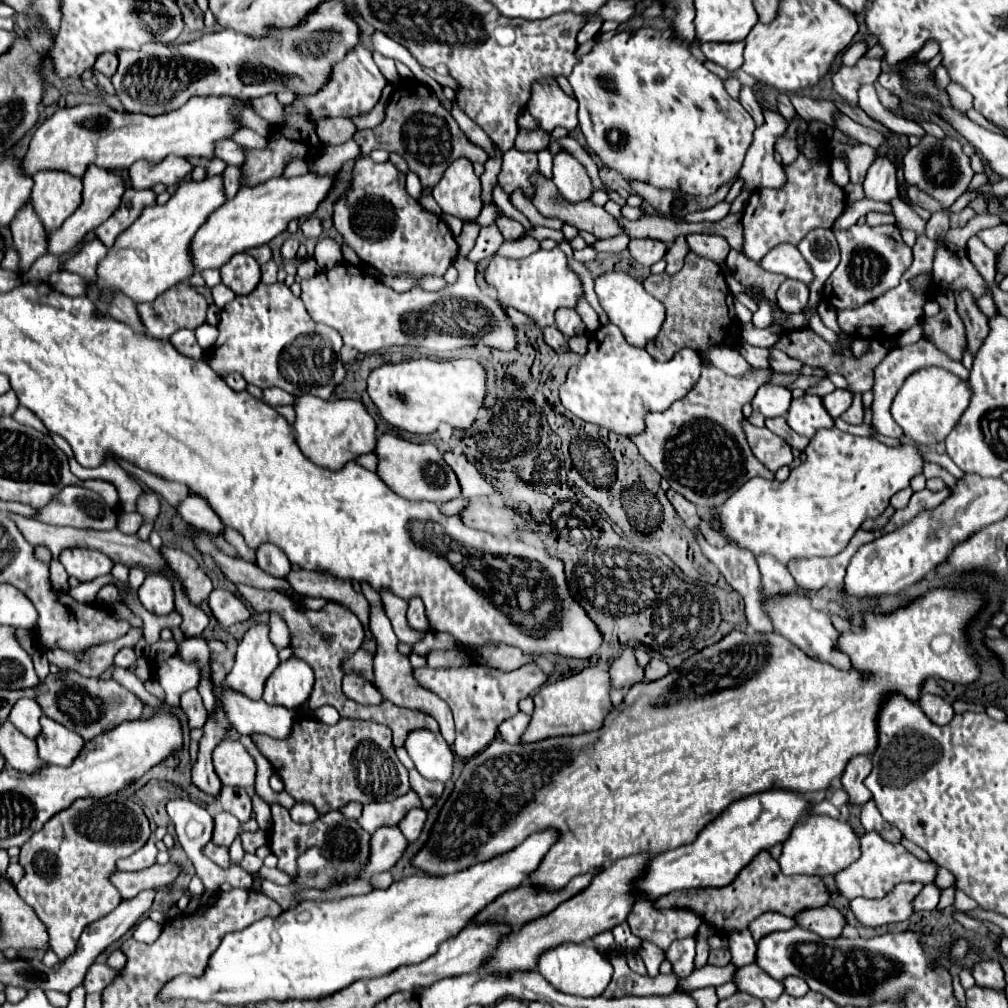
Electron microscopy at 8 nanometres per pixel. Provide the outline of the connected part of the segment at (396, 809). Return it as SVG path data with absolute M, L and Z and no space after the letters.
M410 789L408 795L394 799L392 803L370 803L364 805L362 817L358 819L358 825L366 833L374 833L380 827L396 827L410 809L420 807L421 801L416 793Z

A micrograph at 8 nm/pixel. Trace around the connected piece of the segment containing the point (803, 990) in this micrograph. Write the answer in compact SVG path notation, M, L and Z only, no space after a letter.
M790 975L790 977L786 977L782 983L784 983L786 993L792 995L792 997L800 997L800 995L806 995L806 993L808 993L808 985L806 985L806 981L804 981L802 977Z

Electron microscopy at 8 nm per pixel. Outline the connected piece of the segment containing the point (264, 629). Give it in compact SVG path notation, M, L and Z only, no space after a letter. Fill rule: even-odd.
M266 623L252 625L242 641L238 643L236 663L226 677L226 683L230 687L236 687L236 691L244 691L244 695L252 699L260 699L264 691L264 683L270 677L270 673L278 667L278 649L268 637L270 627Z

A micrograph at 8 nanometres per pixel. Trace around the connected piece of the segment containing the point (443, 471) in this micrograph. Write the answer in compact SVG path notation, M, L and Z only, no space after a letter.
M380 435L374 453L378 457L378 477L400 497L410 501L434 501L438 505L460 497L460 485L454 471L442 459L434 443L410 443L394 435Z

